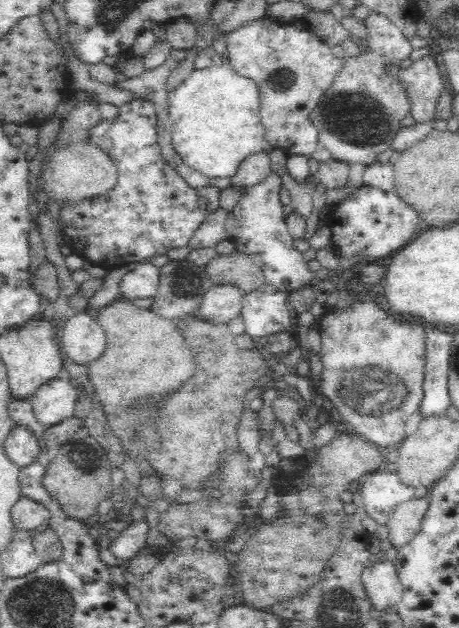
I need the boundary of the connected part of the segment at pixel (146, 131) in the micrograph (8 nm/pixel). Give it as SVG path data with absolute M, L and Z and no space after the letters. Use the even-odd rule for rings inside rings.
M133 98L129 103L124 103L118 107L118 116L114 120L101 120L95 127L90 129L90 139L92 142L102 151L108 153L108 157L113 161L115 165L118 165L118 184L108 191L104 196L95 198L92 200L85 200L72 208L65 206L60 209L60 231L62 235L62 245L67 245L74 253L77 253L84 257L87 261L90 261L93 265L104 268L107 272L121 267L124 264L131 263L131 261L137 261L137 263L148 262L149 259L153 259L155 255L165 255L169 249L177 249L177 247L185 247L189 241L192 240L193 234L200 228L200 225L209 217L214 211L219 208L219 197L221 197L221 189L215 186L191 186L189 185L178 173L177 170L166 163L160 146L158 145L158 114L156 113L155 104L152 101L144 100L141 98ZM199 198L205 198L207 204L205 207L198 205Z

